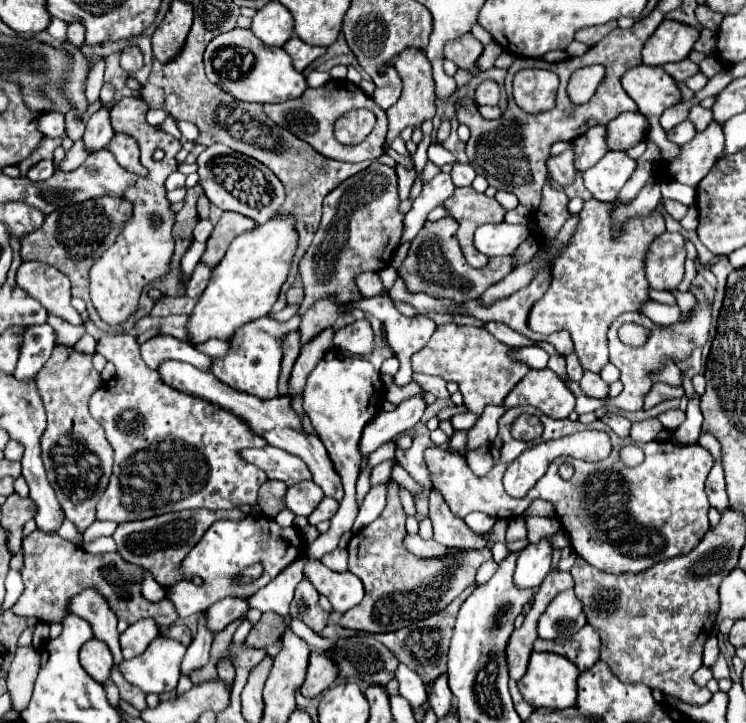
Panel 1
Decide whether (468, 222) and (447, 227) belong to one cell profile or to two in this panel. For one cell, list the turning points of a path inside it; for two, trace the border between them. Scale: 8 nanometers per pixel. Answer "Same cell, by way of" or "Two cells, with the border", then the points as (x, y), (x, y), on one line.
Two cells, with the border (448, 215), (455, 218), (457, 223), (459, 223), (456, 236), (467, 263), (475, 269), (482, 269), (489, 264), (490, 258)

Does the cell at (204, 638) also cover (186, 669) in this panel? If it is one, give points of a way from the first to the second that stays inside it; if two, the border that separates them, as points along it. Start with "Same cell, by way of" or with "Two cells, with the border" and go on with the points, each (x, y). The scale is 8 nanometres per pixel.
Same cell, by way of (197, 653)

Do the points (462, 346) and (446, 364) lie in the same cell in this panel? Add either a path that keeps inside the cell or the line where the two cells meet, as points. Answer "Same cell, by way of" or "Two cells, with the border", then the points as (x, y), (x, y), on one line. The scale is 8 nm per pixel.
Same cell, by way of (452, 354)

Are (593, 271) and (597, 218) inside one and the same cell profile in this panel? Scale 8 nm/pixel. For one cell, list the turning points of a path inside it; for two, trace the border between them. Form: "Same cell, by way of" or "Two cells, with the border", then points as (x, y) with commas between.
Same cell, by way of (594, 245)

